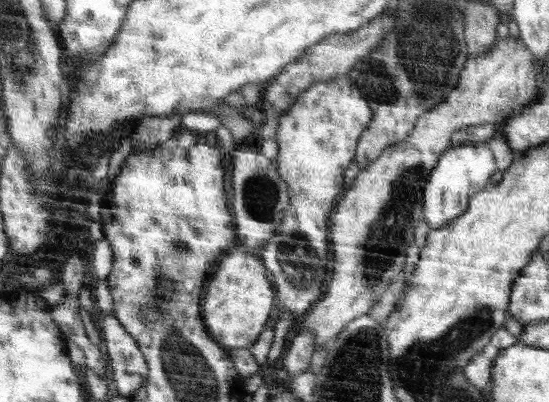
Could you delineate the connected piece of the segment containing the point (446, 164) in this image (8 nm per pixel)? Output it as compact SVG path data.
M498 133L490 142L481 142L457 146L443 152L437 166L431 171L427 181L426 204L423 207L424 221L433 230L445 227L461 216L469 206L471 196L485 190L489 177L494 172L503 172L515 162L514 150L507 143L505 133Z

